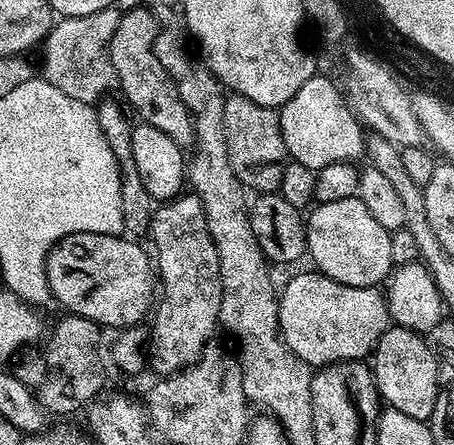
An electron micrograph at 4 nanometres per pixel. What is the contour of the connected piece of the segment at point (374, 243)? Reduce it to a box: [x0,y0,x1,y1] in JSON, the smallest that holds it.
[305,196,395,289]

